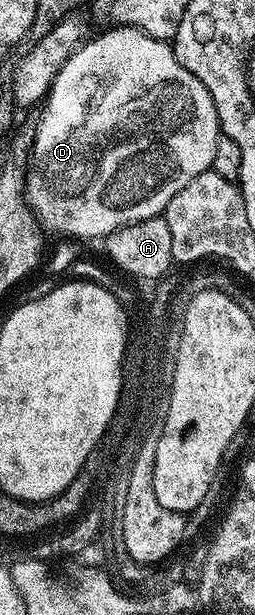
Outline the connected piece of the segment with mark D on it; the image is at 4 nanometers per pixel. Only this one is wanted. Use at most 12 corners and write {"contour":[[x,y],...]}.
{"contour":[[113,26],[59,70],[27,180],[84,238],[210,171],[211,94]]}

